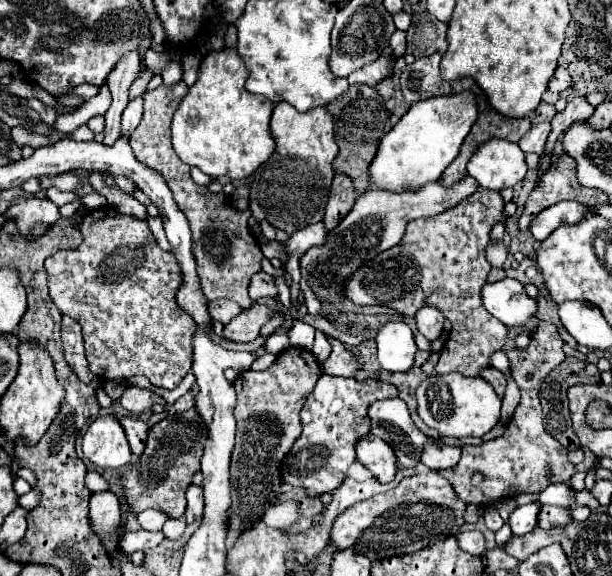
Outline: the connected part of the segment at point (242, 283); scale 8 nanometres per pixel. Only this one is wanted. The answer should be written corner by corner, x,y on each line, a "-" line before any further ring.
179,81
173,87
161,85
155,91
147,91
143,95
145,99
143,119
137,125
137,129
131,133
129,143
139,163
163,175
165,183
173,193
173,201
189,221
191,237
193,237
193,255
195,255
197,275
201,279
203,295
207,299
225,297
236,301
242,309
248,309
253,302
248,296
248,284
251,275
261,269
259,263
263,259
257,241
251,237
247,229
247,219
251,217
251,211
249,209
237,211
225,193
211,193
207,185
197,185
191,179
189,167
183,165
179,157
175,157
175,151
171,149
171,117
185,91
187,85
183,81

